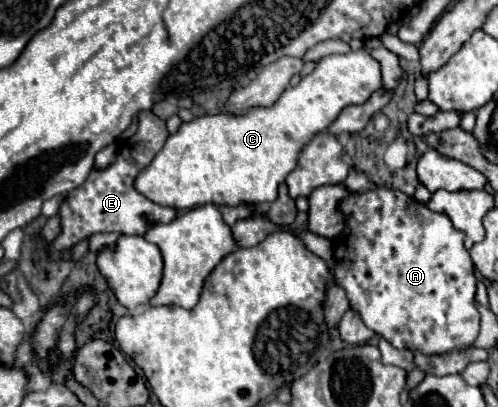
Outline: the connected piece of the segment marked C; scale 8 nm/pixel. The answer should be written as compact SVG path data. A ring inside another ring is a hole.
M367 48L353 50L349 54L325 56L311 74L303 76L297 86L287 88L273 106L255 106L241 116L205 114L193 118L191 122L183 122L179 130L165 140L165 146L153 162L137 176L135 188L149 200L177 210L189 210L203 204L255 206L261 202L273 202L279 184L283 184L287 174L295 168L297 156L305 144L315 134L327 130L345 106L363 104L377 88L381 88L381 66L375 58L371 58Z

